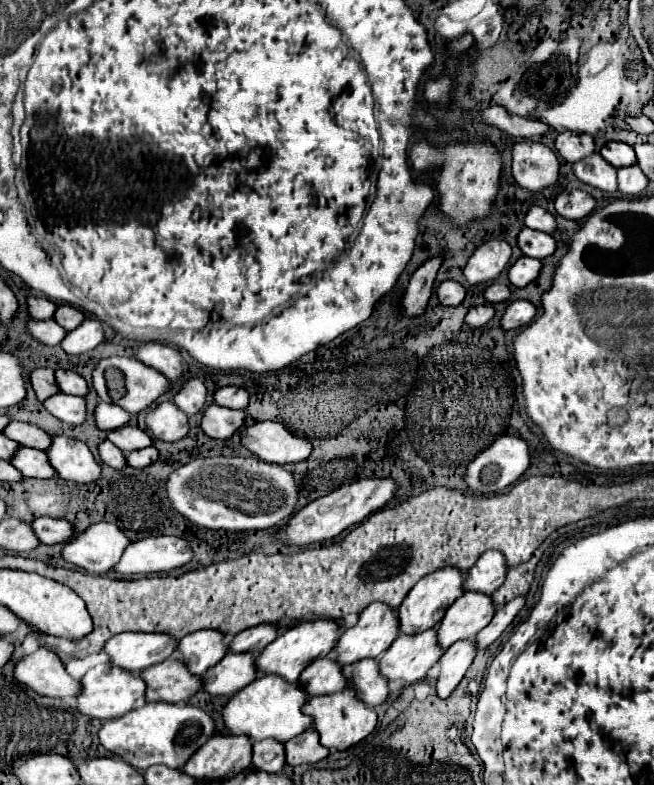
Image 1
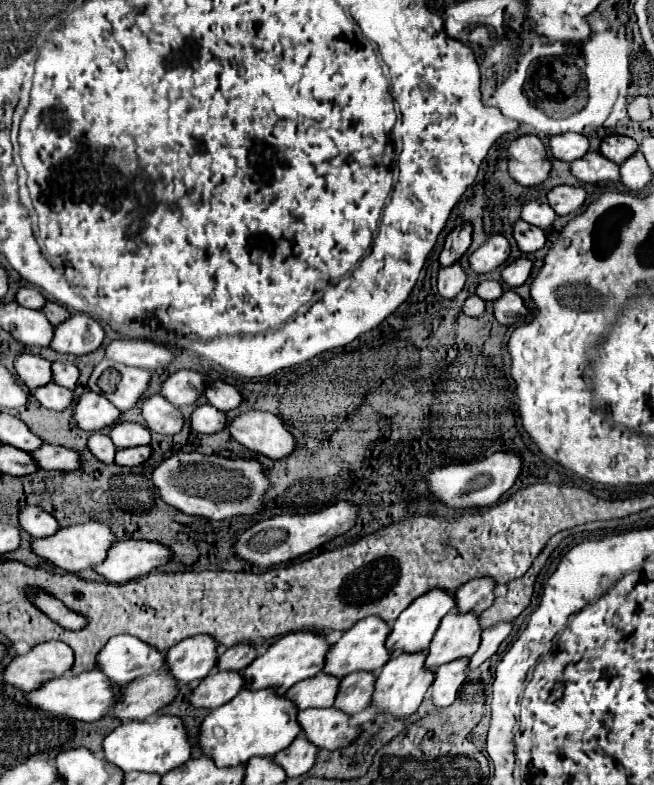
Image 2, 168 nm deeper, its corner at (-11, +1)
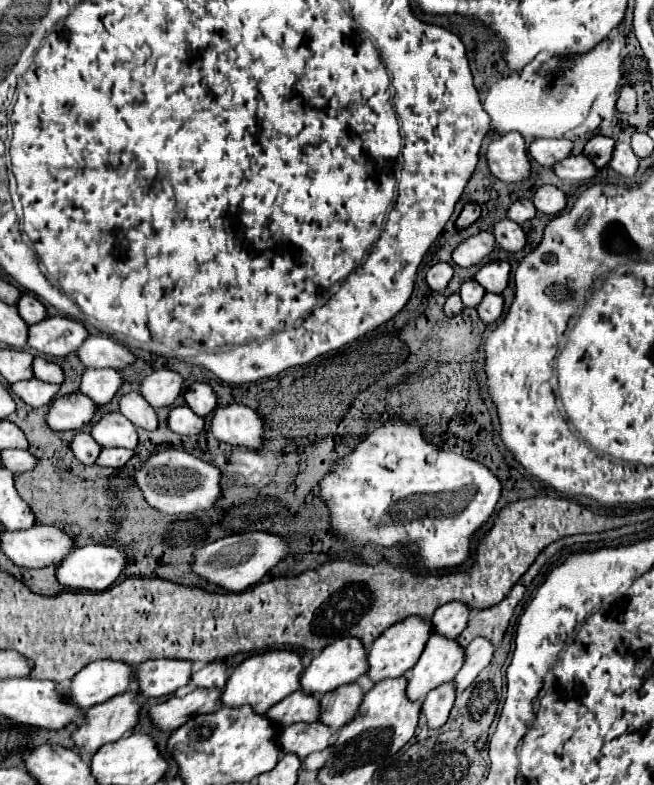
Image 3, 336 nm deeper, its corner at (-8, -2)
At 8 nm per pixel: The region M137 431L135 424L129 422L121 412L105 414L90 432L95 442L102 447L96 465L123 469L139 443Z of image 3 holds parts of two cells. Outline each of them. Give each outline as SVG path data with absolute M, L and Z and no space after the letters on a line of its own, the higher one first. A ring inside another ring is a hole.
M121 412L105 414L91 430L91 435L102 448L133 450L139 443L138 428Z
M102 448L96 465L104 468L111 467L115 470L123 469L129 459L133 457L133 452L133 450L125 448Z

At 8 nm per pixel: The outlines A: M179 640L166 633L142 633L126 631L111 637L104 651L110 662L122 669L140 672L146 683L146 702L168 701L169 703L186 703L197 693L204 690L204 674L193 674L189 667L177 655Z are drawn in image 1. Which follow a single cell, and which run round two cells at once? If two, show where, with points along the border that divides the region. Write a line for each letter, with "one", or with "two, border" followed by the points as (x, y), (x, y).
A: two, border (176, 655), (171, 655), (161, 662), (147, 666), (140, 672)

